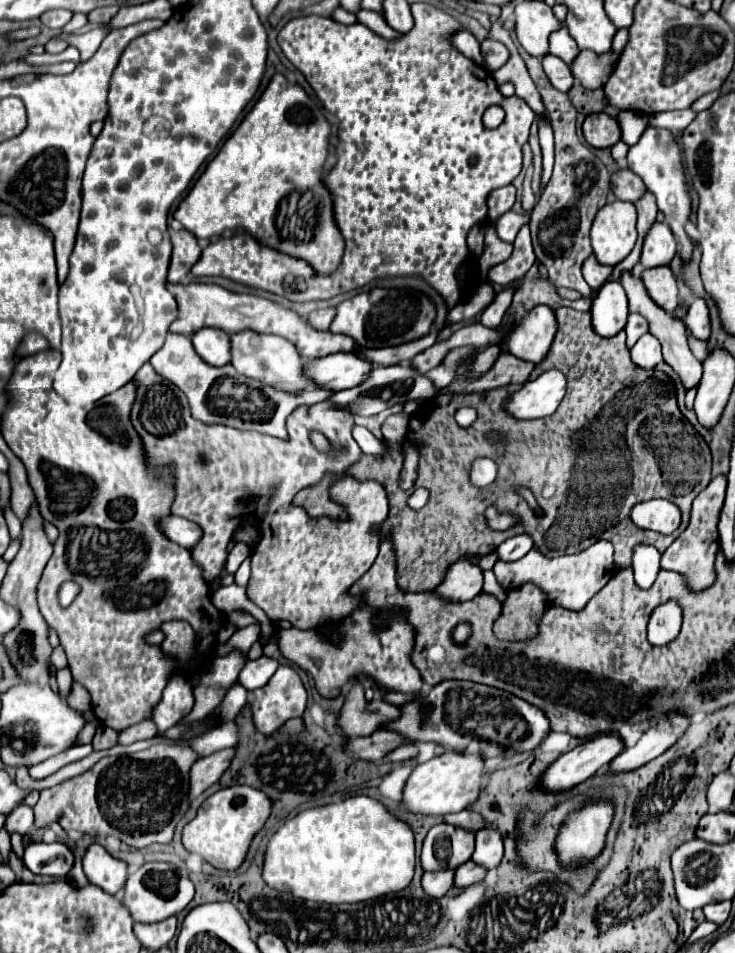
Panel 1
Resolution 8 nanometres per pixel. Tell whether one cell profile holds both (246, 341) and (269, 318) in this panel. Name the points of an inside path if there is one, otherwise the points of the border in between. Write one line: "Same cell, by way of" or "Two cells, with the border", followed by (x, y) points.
Two cells, with the border (231, 336), (249, 330), (264, 335), (277, 335), (291, 341), (305, 360)

